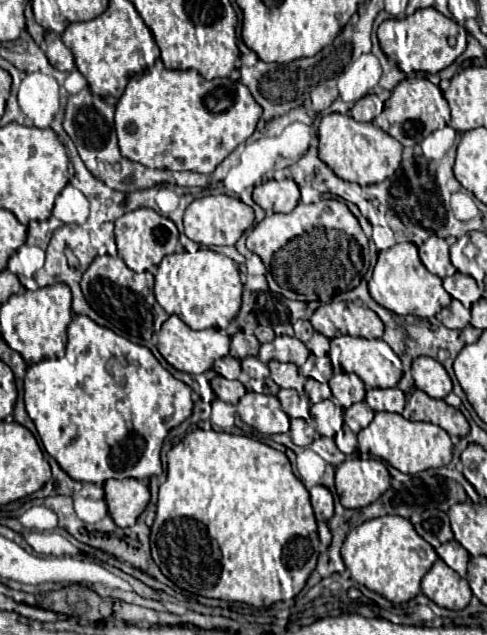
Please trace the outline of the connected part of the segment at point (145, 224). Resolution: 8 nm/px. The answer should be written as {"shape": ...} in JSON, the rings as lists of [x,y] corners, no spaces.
{"shape":[[[138,208],[138,210],[122,214],[116,220],[114,236],[116,236],[120,258],[134,272],[154,272],[158,268],[160,260],[164,256],[172,254],[176,250],[176,244],[178,244],[176,224],[152,208]]]}

